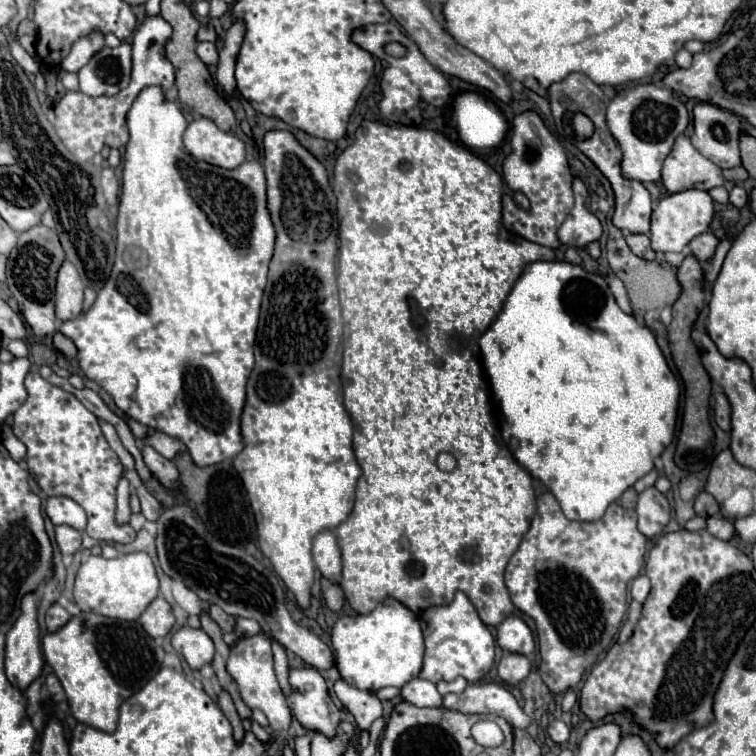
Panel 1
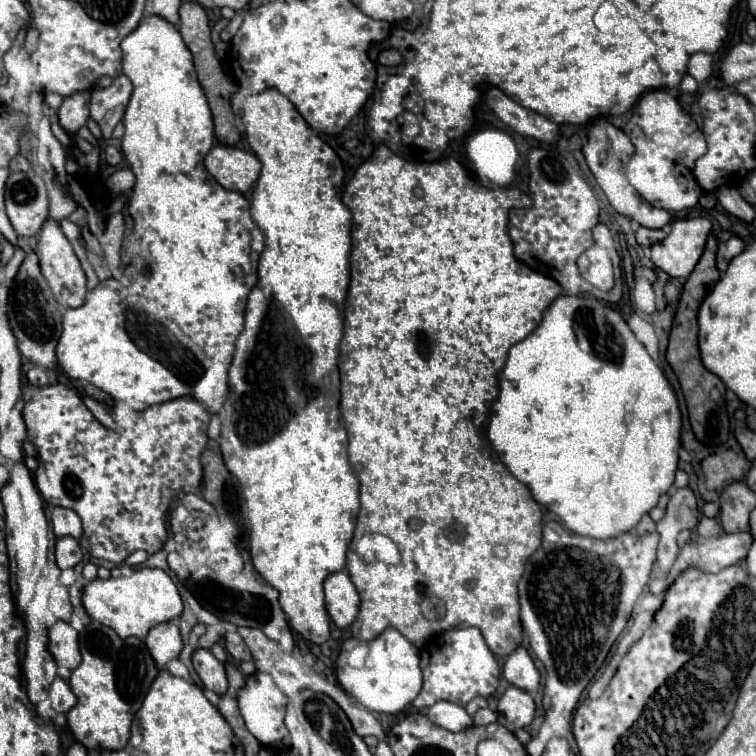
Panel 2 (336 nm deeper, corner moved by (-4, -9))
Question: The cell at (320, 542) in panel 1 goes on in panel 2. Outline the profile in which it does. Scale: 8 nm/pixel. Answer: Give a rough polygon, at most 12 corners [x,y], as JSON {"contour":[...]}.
{"contour":[[346,569],[324,581],[326,609],[338,627],[358,615],[358,591]]}

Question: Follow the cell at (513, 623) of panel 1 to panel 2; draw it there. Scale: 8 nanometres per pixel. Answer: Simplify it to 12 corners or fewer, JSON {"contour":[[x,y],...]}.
{"contour":[[524,645],[506,655],[502,673],[534,691],[540,673]]}

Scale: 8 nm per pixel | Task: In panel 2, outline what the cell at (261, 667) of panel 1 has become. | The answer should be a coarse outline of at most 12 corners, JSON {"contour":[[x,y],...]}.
{"contour":[[256,671],[238,691],[240,715],[264,745],[288,745],[288,697]]}

